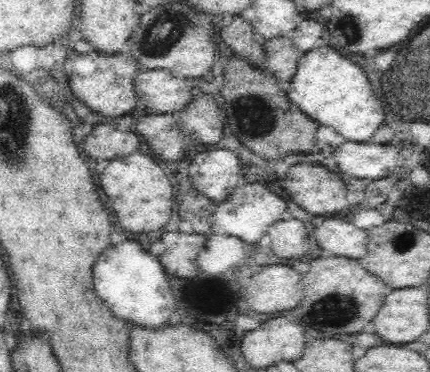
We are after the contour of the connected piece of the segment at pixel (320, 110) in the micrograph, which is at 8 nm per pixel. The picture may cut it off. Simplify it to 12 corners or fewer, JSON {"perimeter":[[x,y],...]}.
{"perimeter":[[327,44],[299,59],[288,98],[343,139],[385,121],[367,78]]}

